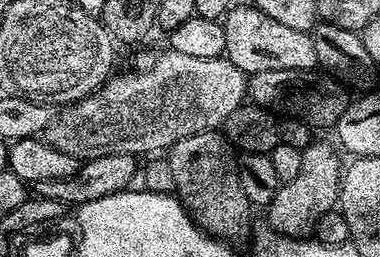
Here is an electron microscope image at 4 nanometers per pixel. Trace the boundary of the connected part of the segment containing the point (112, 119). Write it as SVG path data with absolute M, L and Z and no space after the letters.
M172 50L154 62L153 68L142 72L125 72L122 76L110 75L96 92L81 97L64 109L61 117L54 119L43 136L55 150L73 156L78 162L103 158L111 154L127 154L136 157L136 152L153 152L156 148L168 150L183 138L200 132L212 133L224 125L232 112L242 107L247 96L247 76L224 58L191 58Z

